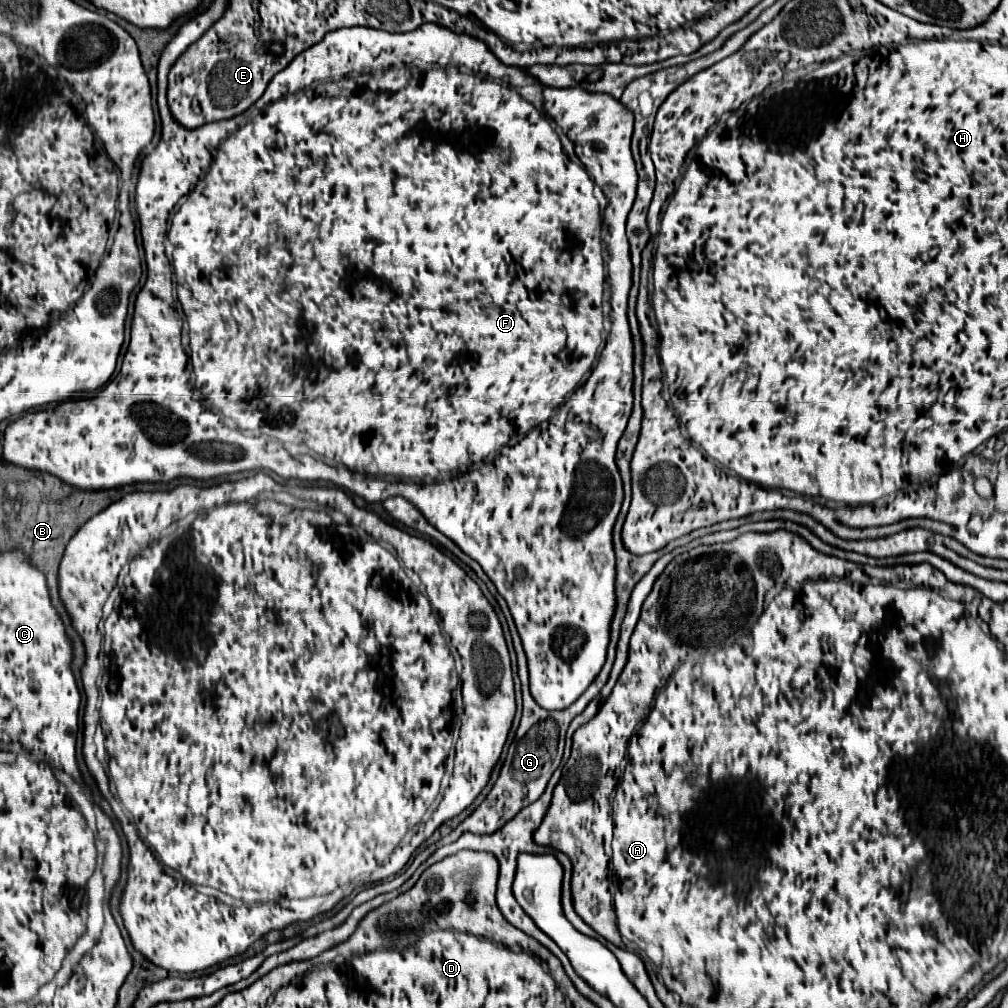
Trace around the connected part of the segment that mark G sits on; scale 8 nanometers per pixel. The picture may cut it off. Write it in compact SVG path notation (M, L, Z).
M582 695L574 705L570 705L568 709L562 711L550 711L548 719L520 719L520 727L516 731L516 739L510 745L508 757L502 765L500 777L496 781L496 785L492 787L492 791L486 795L486 799L478 805L478 809L468 815L450 835L442 837L440 841L436 841L432 847L428 847L426 853L418 855L418 859L414 861L414 867L418 867L430 853L434 853L438 847L454 843L462 833L474 833L474 835L490 835L494 831L498 831L500 827L504 827L520 809L524 809L526 805L534 803L536 799L540 799L540 795L544 793L552 773L556 771L556 767L562 761L562 753L564 753L564 739L566 739L566 729L570 725L570 721L590 703L590 695Z

